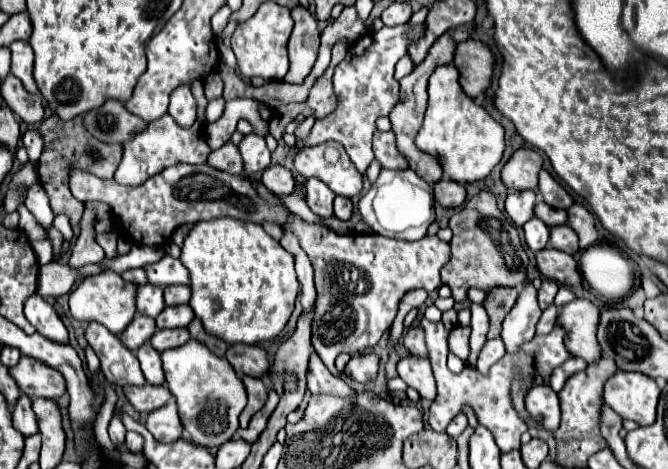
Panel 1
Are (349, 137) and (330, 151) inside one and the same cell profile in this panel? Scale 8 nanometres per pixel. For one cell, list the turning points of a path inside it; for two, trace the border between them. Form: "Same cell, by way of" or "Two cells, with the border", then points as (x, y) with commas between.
Two cells, with the border (303, 149), (319, 146), (319, 144), (330, 141), (339, 142), (347, 151), (355, 168), (362, 175)

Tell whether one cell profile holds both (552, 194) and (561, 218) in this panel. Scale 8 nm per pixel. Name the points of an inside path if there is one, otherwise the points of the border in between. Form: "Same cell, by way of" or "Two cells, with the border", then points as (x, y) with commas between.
Two cells, with the border (539, 196), (541, 196), (542, 199), (553, 208), (566, 209)

